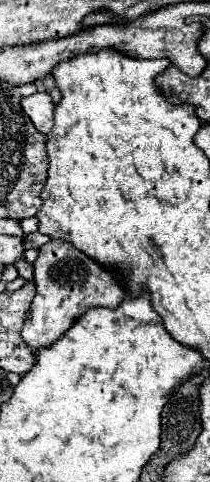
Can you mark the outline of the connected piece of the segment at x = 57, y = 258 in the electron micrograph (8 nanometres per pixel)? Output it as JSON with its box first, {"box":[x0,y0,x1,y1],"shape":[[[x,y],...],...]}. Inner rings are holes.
{"box":[21,240,127,350],"shape":[[[49,240],[47,244],[43,244],[33,268],[35,268],[33,280],[37,284],[37,296],[31,304],[29,316],[21,332],[21,336],[33,350],[51,344],[61,334],[65,334],[73,326],[73,322],[85,314],[85,308],[91,306],[115,308],[127,296],[121,276],[115,274],[115,270],[101,266],[97,260],[89,258],[87,254],[83,254],[81,250],[63,240]]]}

